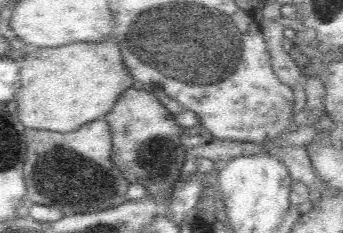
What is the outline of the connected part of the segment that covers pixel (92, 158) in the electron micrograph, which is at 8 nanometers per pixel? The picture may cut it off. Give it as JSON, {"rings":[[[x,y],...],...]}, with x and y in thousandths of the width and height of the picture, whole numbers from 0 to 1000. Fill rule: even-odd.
{"rings":[[[300,494],[201,571],[79,554],[73,691],[73,845],[114,880],[172,880],[184,923],[283,906],[362,871],[376,777],[324,687],[327,584]]]}

